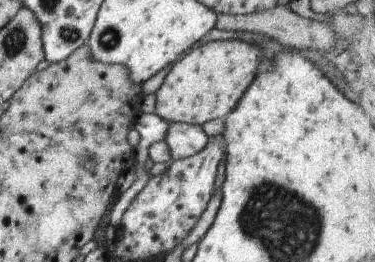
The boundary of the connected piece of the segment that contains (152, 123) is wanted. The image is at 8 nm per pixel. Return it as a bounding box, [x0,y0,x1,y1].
[132,112,168,162]

